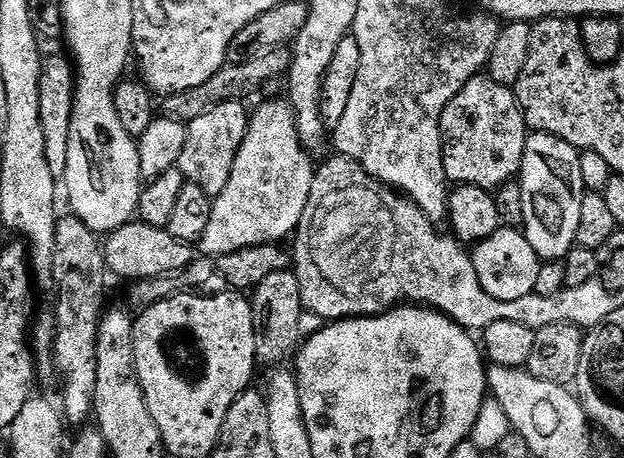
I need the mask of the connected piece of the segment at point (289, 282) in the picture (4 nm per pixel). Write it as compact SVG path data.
M287 269L274 271L251 290L250 300L256 316L257 362L261 366L280 365L287 357L295 358L302 345L302 315L306 312L302 303L302 287L298 283L295 272Z

